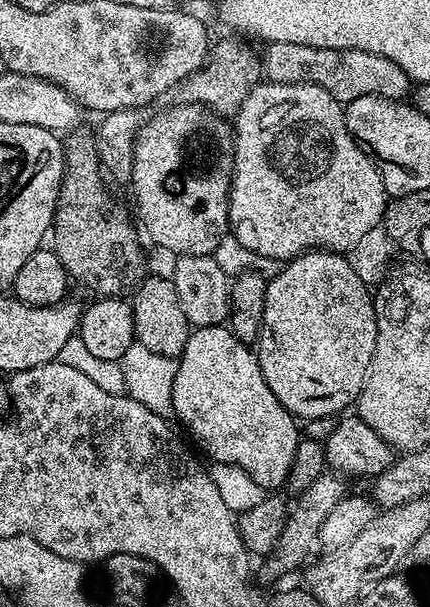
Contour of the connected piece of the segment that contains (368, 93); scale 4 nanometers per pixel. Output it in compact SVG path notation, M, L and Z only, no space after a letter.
M279 41L278 43L268 44L264 48L265 55L260 56L261 70L264 78L271 83L310 83L311 85L319 85L323 89L327 89L327 93L331 93L331 97L335 97L341 104L347 104L355 101L355 97L383 97L384 99L404 100L411 91L411 80L407 73L403 73L403 69L399 65L395 65L395 61L391 61L387 57L379 57L379 53L367 53L363 49L319 49L315 45L295 45L295 41Z

